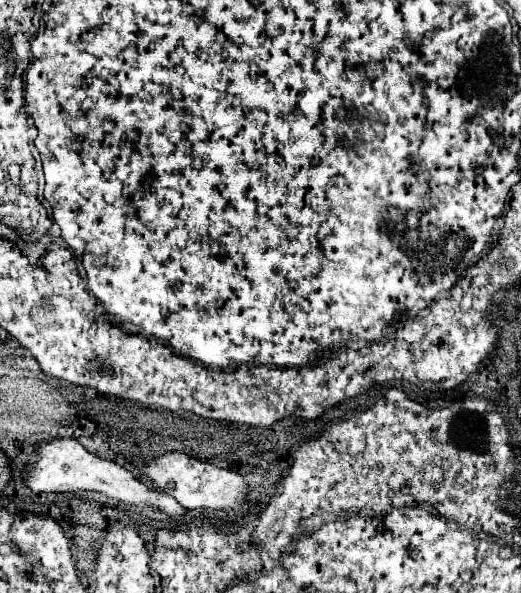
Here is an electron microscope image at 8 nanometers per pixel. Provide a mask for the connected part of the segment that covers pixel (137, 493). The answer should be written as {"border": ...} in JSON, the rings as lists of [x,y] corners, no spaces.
{"border":[[[53,439],[49,445],[41,445],[41,451],[37,455],[33,469],[29,471],[27,481],[35,493],[85,493],[85,491],[93,491],[93,493],[99,493],[107,499],[115,499],[115,501],[123,503],[125,507],[149,505],[153,509],[163,511],[165,515],[169,515],[173,519],[187,513],[185,507],[181,507],[171,495],[139,481],[125,467],[121,467],[113,461],[95,457],[75,439]]]}

